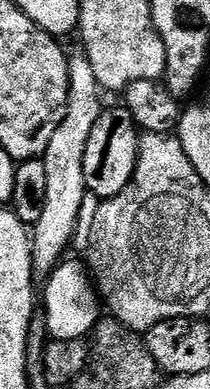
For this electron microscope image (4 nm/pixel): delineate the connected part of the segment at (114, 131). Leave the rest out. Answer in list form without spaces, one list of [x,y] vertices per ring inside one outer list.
[[[123,108],[117,110],[101,109],[98,124],[90,132],[90,140],[86,140],[86,154],[82,156],[82,172],[84,173],[84,189],[103,200],[118,196],[126,184],[134,176],[134,168],[140,151],[141,131],[130,112]]]

